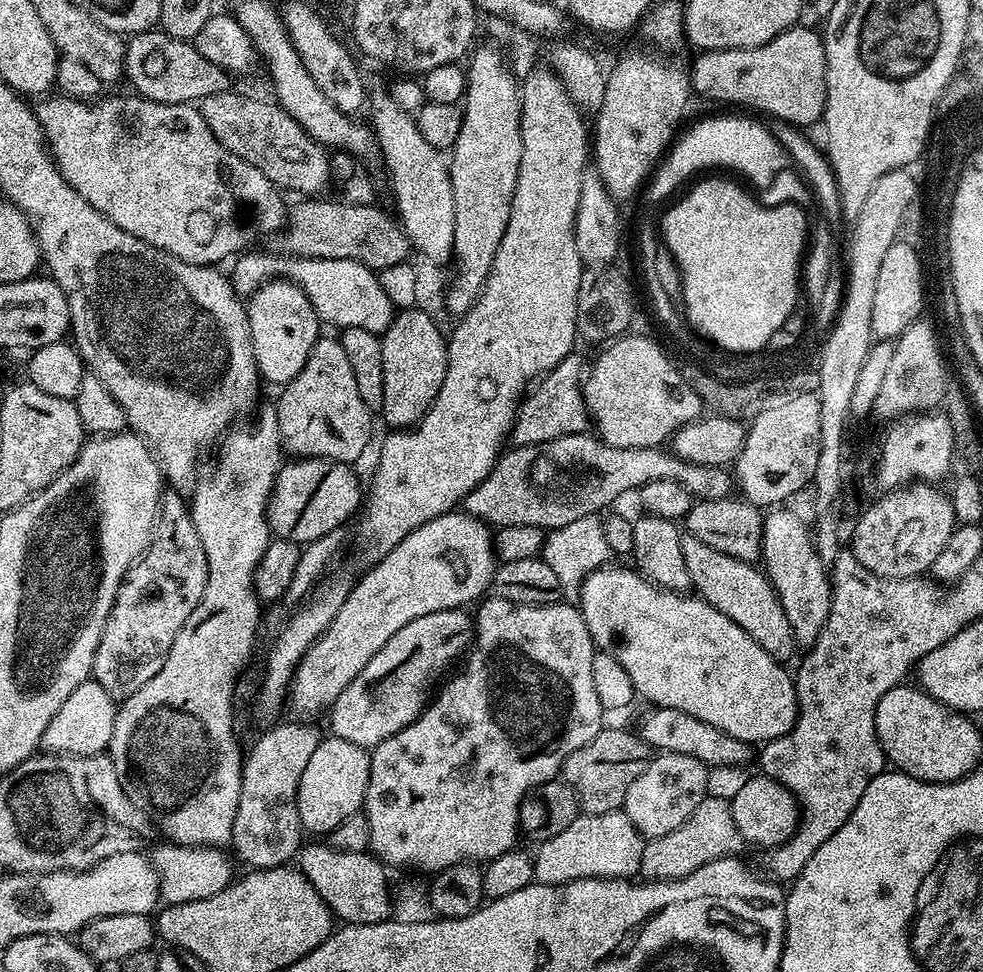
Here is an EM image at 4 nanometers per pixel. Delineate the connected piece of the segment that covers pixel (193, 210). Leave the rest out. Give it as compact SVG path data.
M52 94L41 99L37 103L40 105L35 105L34 108L38 122L44 131L44 140L48 143L48 151L51 152L52 158L56 162L56 169L60 171L62 178L66 178L66 182L70 182L70 186L74 186L74 190L78 190L78 194L82 194L82 198L86 198L86 202L90 202L90 206L94 206L94 210L98 210L106 218L110 218L122 230L134 234L134 238L142 238L142 242L155 248L161 248L168 255L177 256L187 264L219 265L221 263L219 260L224 260L227 256L235 257L237 254L259 245L256 244L259 240L264 240L267 236L275 237L283 229L286 223L286 204L284 208L284 200L280 197L283 196L281 189L271 184L266 178L266 174L262 174L262 170L250 166L250 162L238 158L238 154L234 154L230 150L226 150L226 146L222 146L222 142L218 142L218 138L214 138L210 126L206 126L204 115L200 113L199 107L192 104L159 104L153 100L145 100L139 94L131 95L108 97L105 95L103 98L89 103L86 100L75 100L69 96Z

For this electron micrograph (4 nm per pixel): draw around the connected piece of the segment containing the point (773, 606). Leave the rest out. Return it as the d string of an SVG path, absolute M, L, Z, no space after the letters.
M681 535L680 544L691 587L700 599L718 609L722 616L738 622L738 626L742 626L742 630L746 630L746 634L750 634L750 638L754 638L754 642L758 642L766 654L781 662L788 662L798 645L790 630L786 610L768 576L756 564L730 558L730 554L722 554L722 550L714 550L714 546L706 546L706 542L698 542L698 538L693 536Z

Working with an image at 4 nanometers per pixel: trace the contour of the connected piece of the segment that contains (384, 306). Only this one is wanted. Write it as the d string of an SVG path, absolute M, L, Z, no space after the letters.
M248 250L235 257L236 269L230 272L230 279L237 296L247 298L268 280L280 277L291 280L304 291L306 298L310 298L317 316L325 325L337 324L337 329L340 330L361 328L377 334L383 334L390 326L394 305L381 286L379 275L373 269L349 260L326 258L302 260L289 258L284 254L277 255L275 251L272 251L273 253L256 251L260 250Z

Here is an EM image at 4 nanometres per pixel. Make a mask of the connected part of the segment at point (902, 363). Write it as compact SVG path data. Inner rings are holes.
M921 318L910 325L895 341L894 355L873 413L885 420L896 420L915 412L928 412L938 405L946 394L946 368L938 336L933 326Z

